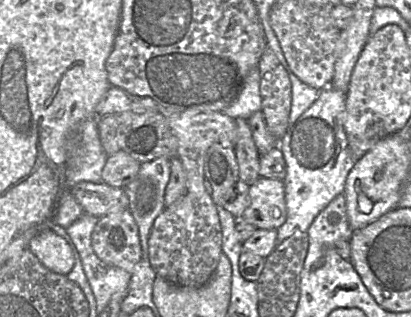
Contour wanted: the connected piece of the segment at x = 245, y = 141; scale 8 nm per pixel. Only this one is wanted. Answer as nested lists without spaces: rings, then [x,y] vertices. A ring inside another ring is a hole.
[[[235,118],[237,136],[235,153],[239,167],[239,179],[252,185],[259,177],[259,153],[252,138],[250,125],[246,119]]]

